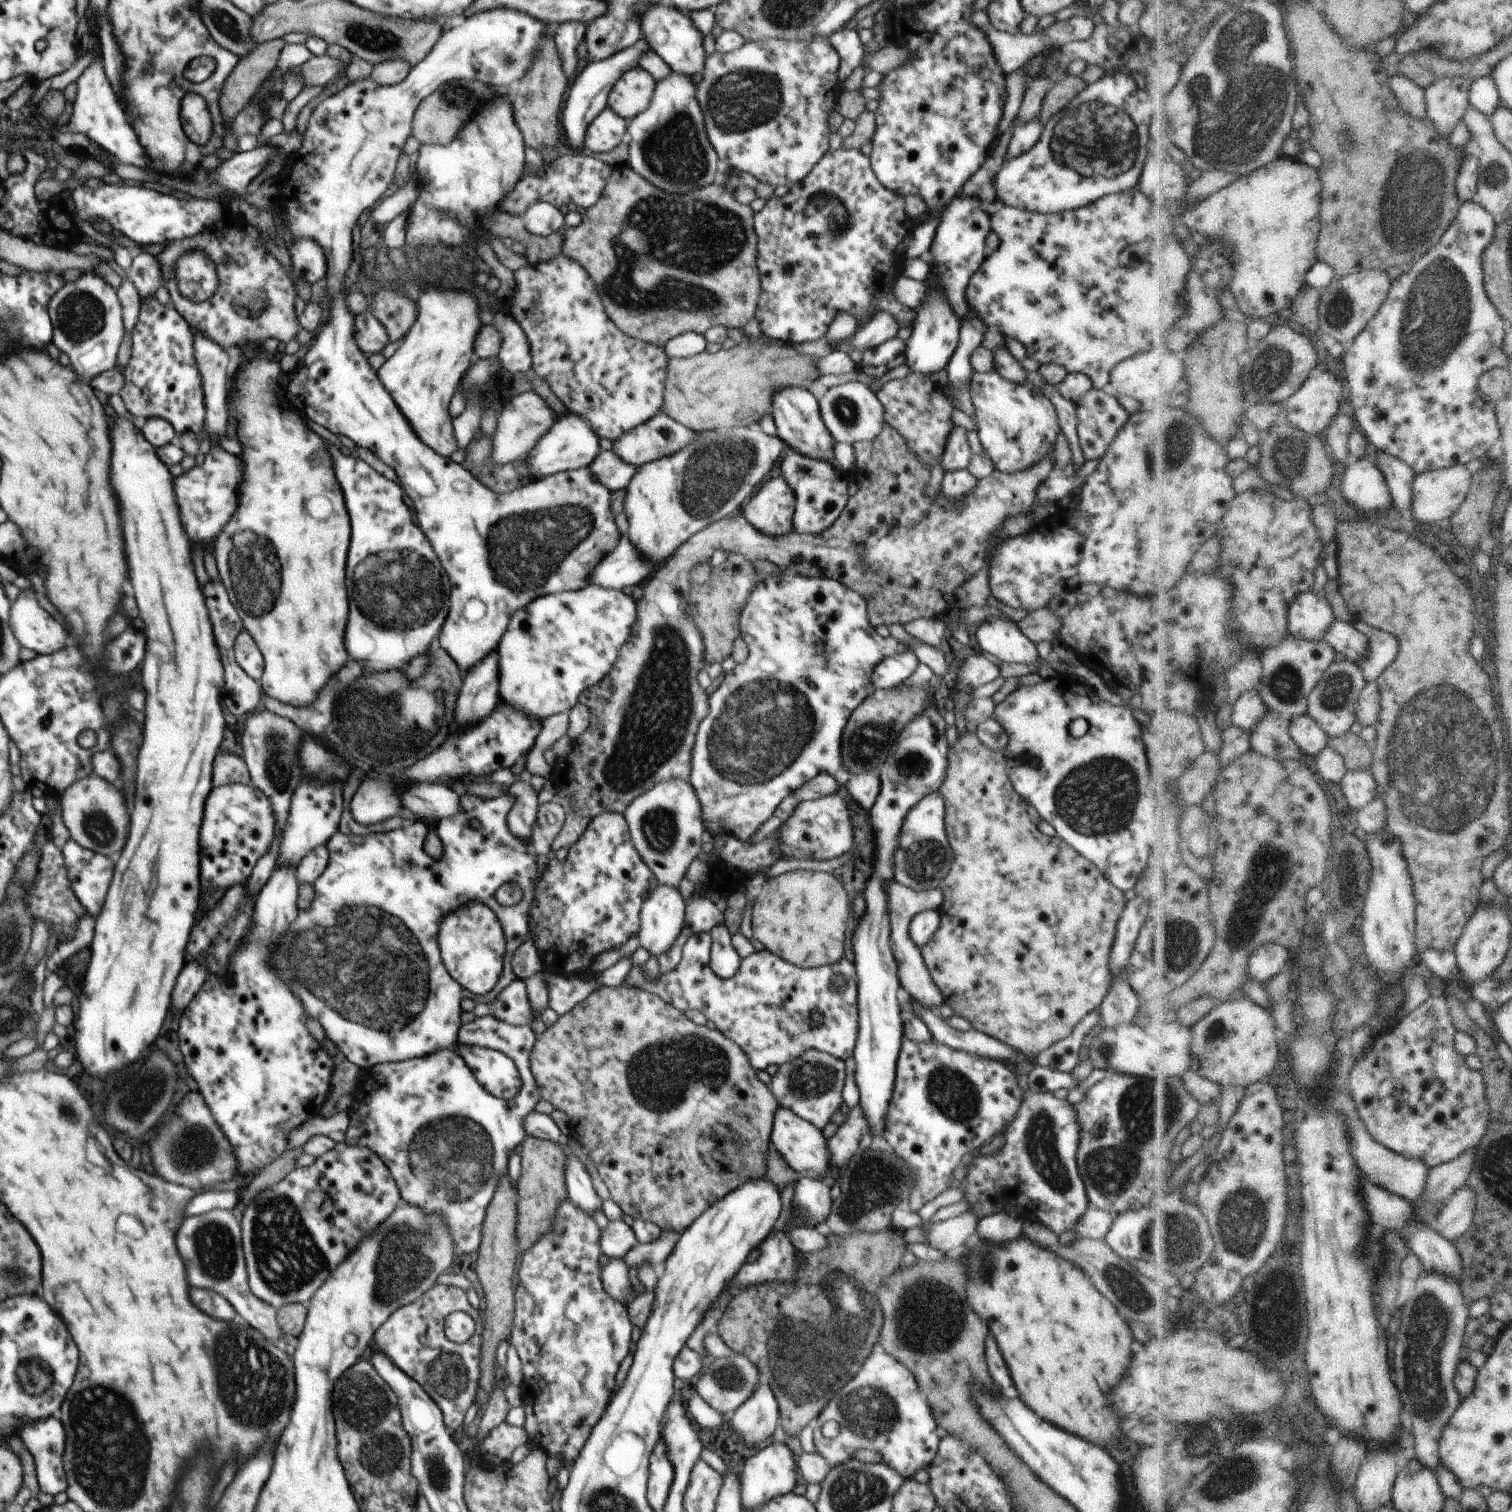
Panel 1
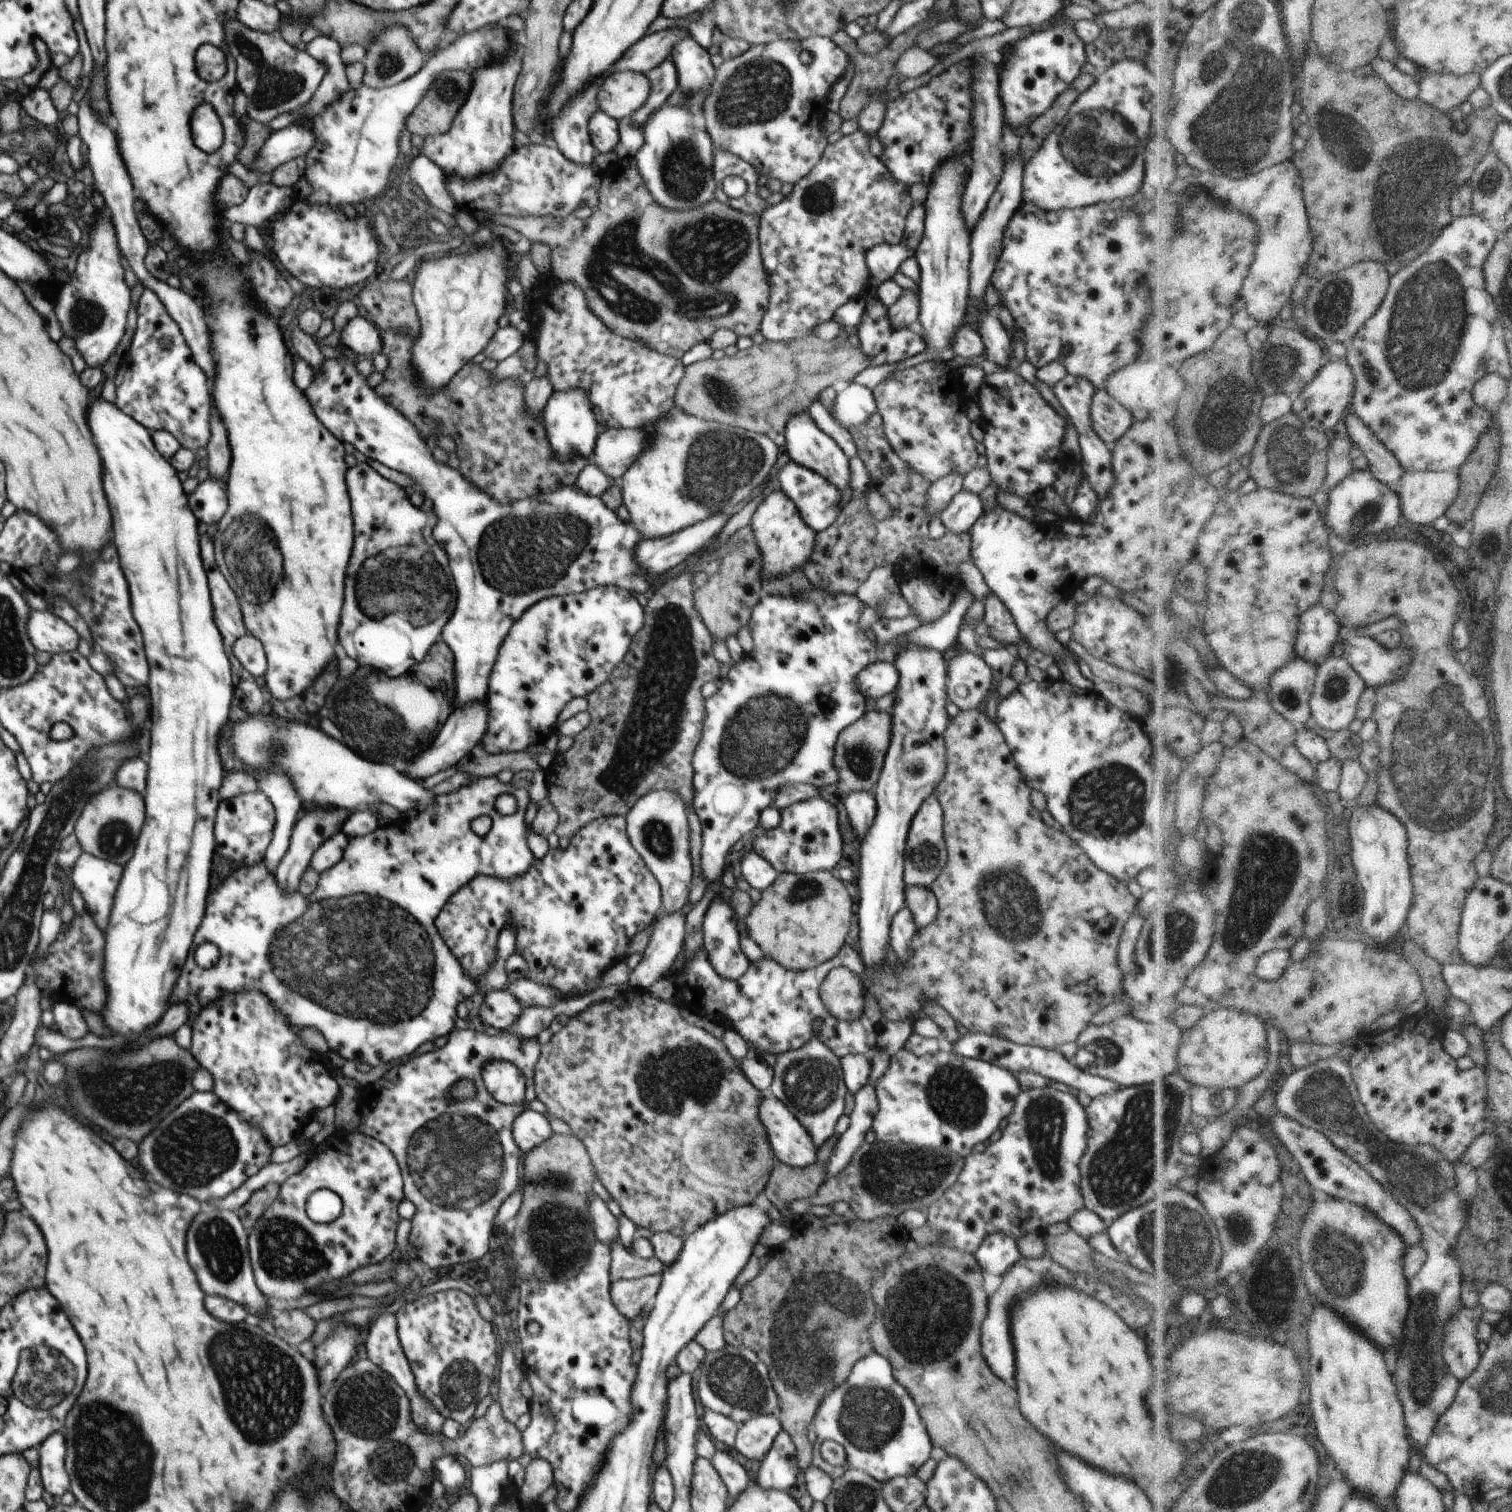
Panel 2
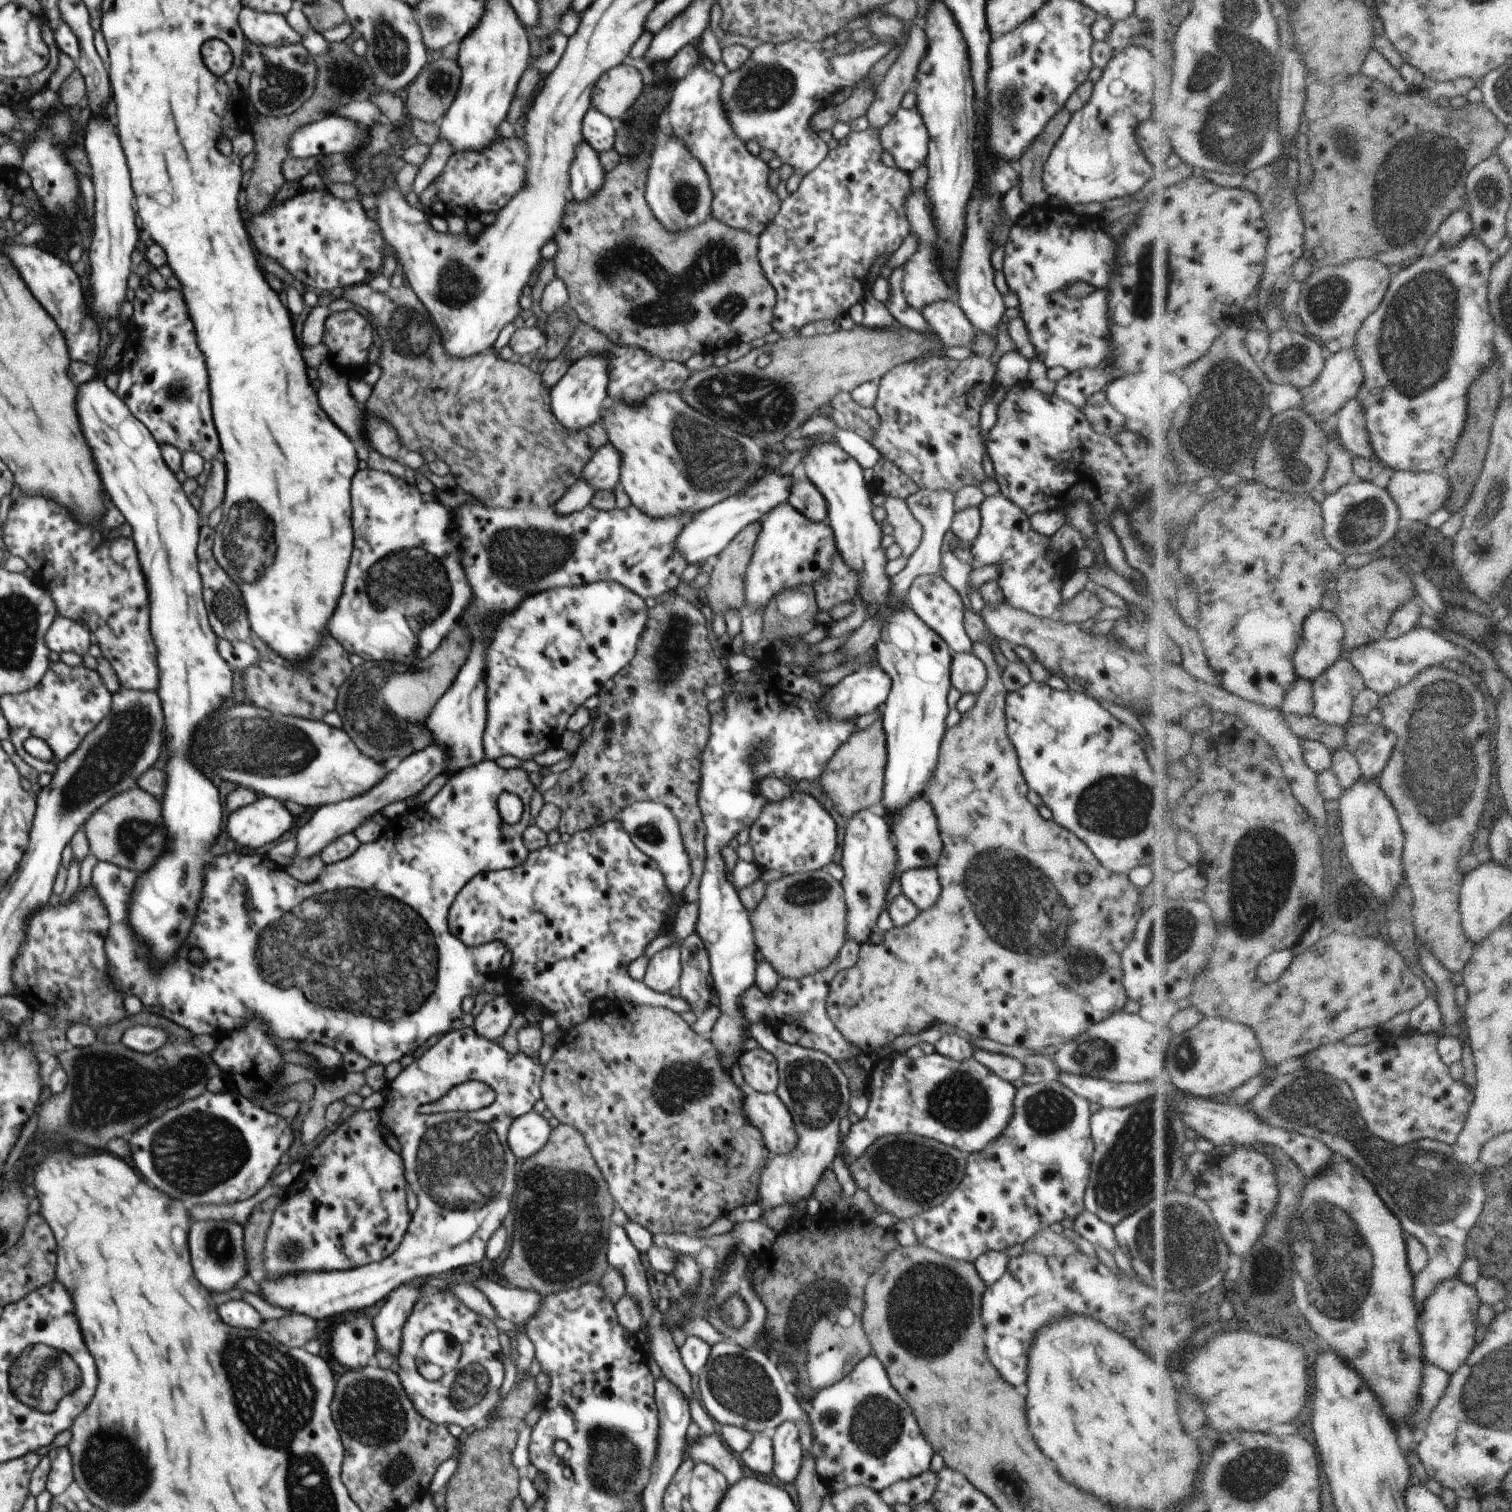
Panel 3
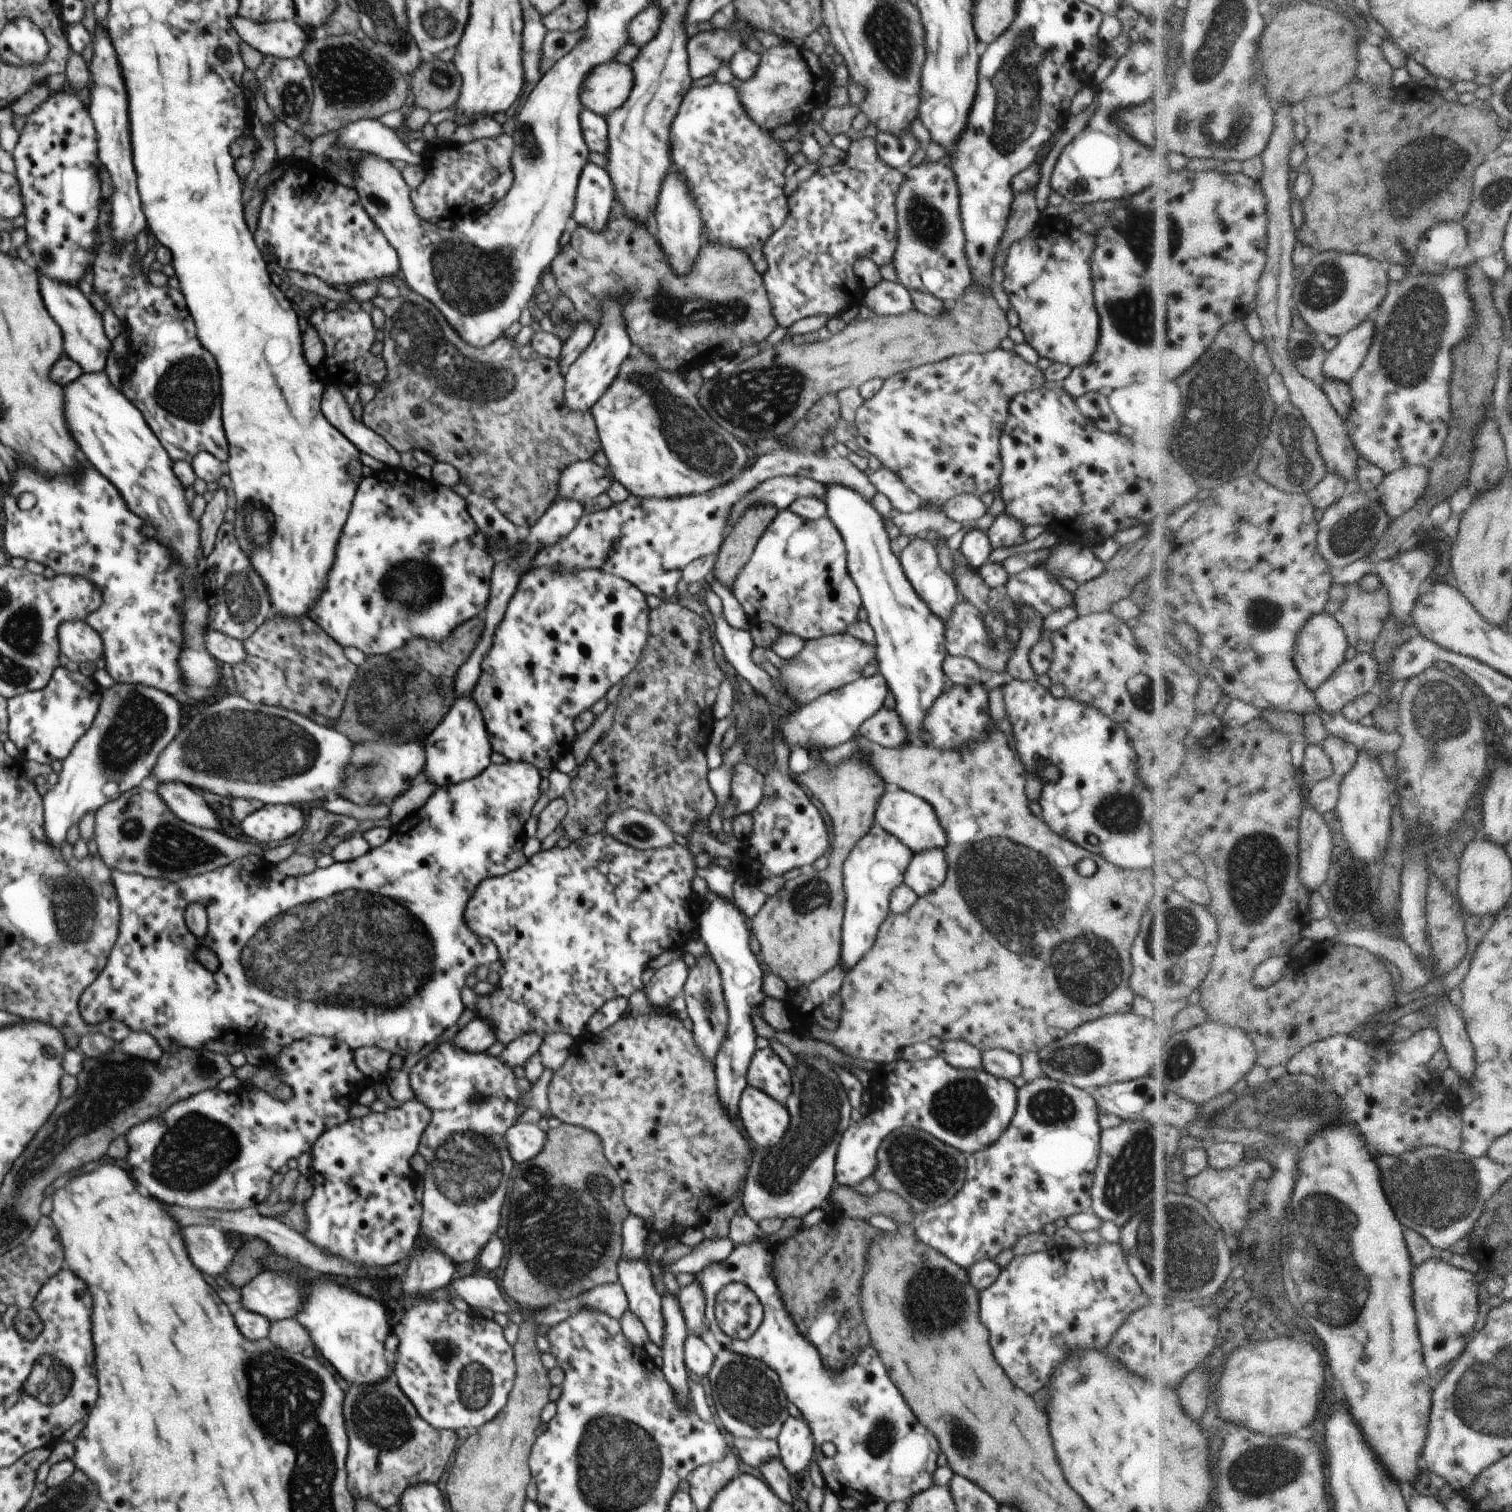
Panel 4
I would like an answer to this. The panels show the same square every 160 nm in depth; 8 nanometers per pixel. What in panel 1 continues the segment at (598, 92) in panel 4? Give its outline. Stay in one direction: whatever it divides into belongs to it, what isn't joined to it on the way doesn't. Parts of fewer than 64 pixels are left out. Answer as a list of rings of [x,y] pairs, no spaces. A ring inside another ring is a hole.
[[[642,67],[625,72],[612,87],[607,106],[625,120],[633,119],[648,108],[655,91],[654,77]]]

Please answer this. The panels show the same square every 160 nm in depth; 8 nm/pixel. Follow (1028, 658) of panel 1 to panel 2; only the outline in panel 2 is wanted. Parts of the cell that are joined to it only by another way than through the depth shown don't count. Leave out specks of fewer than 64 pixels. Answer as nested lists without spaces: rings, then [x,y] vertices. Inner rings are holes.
[[[994,593],[986,595],[982,603],[985,606],[983,618],[991,630],[990,637],[998,639],[1005,648],[1016,649],[1022,635],[1006,605]]]

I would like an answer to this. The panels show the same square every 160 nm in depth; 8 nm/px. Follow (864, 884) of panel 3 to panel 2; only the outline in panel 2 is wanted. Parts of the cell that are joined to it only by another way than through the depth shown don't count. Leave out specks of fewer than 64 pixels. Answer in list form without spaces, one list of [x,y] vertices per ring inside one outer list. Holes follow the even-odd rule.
[[[858,791],[844,798],[850,824],[858,838],[863,839],[870,830],[877,813],[877,802],[874,792]]]

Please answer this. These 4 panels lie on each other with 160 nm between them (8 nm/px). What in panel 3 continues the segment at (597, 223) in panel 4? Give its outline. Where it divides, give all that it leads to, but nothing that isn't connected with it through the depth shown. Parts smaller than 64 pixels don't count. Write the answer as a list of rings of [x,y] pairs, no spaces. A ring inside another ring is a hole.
[[[586,141],[576,147],[576,154],[569,168],[571,198],[586,202],[590,200],[605,183],[606,170],[597,153]]]

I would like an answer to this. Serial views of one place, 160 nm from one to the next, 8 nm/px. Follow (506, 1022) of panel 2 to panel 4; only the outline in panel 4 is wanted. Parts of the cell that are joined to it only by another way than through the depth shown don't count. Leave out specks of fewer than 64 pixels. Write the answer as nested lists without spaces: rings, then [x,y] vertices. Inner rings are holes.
[[[475,1018],[461,1028],[450,1042],[469,1053],[486,1053],[495,1042],[495,1036],[486,1021]]]

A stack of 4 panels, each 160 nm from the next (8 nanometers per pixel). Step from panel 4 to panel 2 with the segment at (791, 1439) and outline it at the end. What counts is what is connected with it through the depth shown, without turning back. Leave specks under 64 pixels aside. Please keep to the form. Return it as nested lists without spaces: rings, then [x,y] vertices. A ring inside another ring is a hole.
[[[782,1430],[776,1435],[768,1454],[761,1460],[756,1483],[766,1490],[788,1491],[795,1485],[799,1469],[797,1448],[790,1435]]]

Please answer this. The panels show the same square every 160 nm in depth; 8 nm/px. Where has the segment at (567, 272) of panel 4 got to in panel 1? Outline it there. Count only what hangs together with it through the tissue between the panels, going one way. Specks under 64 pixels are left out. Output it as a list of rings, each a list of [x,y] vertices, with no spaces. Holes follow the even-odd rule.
[[[628,163],[613,167],[602,196],[598,202],[588,207],[581,215],[581,222],[578,226],[565,226],[562,255],[569,256],[570,260],[577,261],[590,275],[595,282],[599,297],[601,298],[604,310],[610,317],[610,320],[623,332],[632,338],[643,340],[664,348],[665,344],[686,333],[703,334],[712,328],[712,326],[725,326],[728,328],[738,328],[742,330],[748,320],[755,317],[758,299],[761,293],[761,274],[757,267],[757,234],[753,227],[754,211],[750,205],[740,204],[735,196],[726,188],[726,184],[717,186],[712,183],[701,189],[689,192],[685,195],[664,192],[651,182],[648,182],[643,176],[640,176]],[[678,282],[694,286],[694,290],[680,290]]]

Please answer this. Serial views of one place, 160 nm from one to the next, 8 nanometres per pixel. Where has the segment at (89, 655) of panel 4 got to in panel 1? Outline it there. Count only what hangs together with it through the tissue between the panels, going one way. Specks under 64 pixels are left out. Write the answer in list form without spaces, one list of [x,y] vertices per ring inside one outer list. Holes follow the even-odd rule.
[[[28,584],[22,585],[17,599],[11,603],[9,621],[21,646],[38,655],[50,655],[68,642],[66,628],[41,607]]]

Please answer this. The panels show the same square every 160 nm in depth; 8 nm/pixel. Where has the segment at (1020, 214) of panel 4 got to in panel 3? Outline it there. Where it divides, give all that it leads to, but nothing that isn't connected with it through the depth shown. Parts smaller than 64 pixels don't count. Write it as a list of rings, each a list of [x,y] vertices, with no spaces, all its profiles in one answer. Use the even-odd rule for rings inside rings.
[[[1066,108],[1055,114],[1019,158],[1019,184],[1024,201],[1043,204],[1047,200],[1042,182],[1043,166],[1070,122],[1071,116]]]

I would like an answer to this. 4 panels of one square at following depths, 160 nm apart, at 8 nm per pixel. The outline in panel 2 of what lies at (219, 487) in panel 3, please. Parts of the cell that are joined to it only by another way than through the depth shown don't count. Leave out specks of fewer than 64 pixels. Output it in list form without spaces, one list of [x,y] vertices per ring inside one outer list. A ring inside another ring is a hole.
[[[214,406],[211,410],[210,428],[211,437],[206,446],[209,476],[215,479],[225,479],[231,461],[231,448],[228,442],[226,427]]]

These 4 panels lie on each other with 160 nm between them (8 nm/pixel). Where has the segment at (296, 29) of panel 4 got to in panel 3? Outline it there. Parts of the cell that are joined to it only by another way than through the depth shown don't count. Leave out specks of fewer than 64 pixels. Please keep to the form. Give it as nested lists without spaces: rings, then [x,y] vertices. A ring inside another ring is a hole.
[[[241,7],[239,25],[245,38],[257,45],[283,47],[301,42],[301,34],[294,31],[280,13],[261,13]]]

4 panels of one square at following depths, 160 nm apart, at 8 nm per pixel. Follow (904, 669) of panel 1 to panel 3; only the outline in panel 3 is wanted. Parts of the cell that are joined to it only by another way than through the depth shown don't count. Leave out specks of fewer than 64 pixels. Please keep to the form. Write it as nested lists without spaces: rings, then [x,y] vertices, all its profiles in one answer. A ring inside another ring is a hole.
[[[861,665],[859,669],[844,677],[825,692],[821,700],[821,710],[829,713],[836,721],[856,721],[858,717],[876,711],[880,704],[886,702],[891,689],[890,677],[877,665]]]

